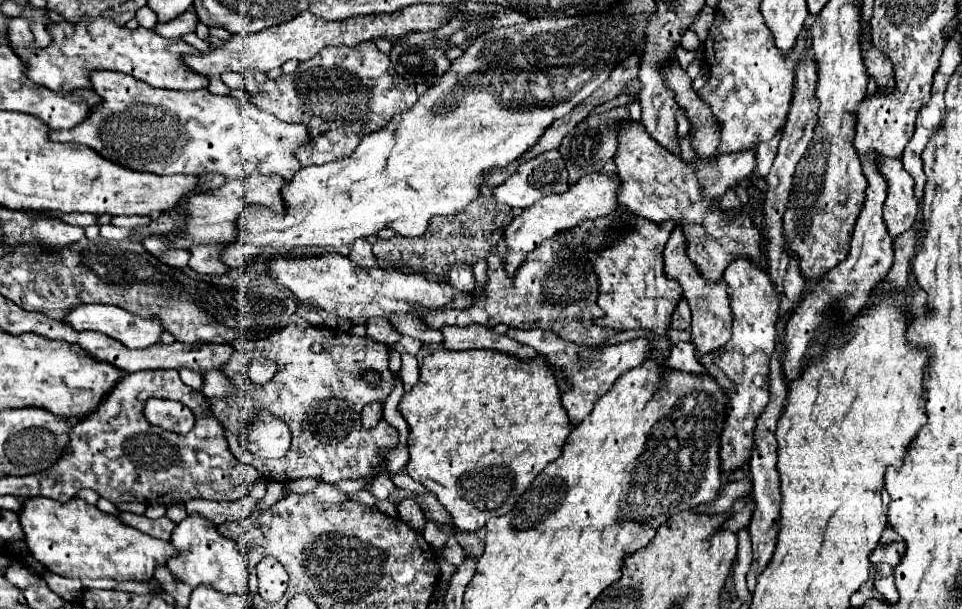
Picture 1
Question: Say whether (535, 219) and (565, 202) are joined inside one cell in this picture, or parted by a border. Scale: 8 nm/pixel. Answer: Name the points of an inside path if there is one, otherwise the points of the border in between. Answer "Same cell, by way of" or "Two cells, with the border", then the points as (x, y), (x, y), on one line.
Same cell, by way of (550, 214)

